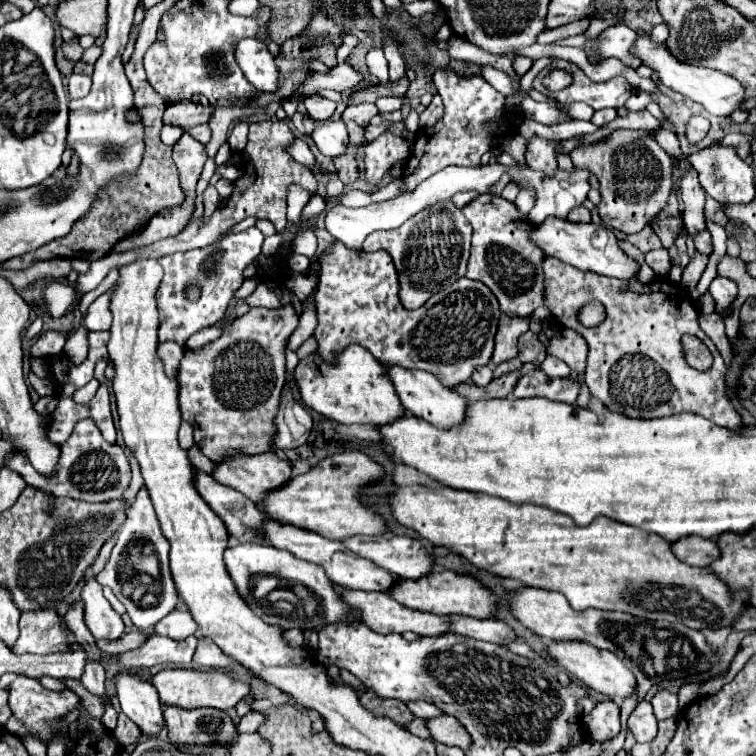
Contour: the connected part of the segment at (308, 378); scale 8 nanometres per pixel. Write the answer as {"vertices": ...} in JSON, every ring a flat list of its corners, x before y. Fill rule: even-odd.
{"vertices":[[360,346,346,348,336,368,320,364,320,356,312,354,298,364,296,384,308,408,338,424,370,424,378,428,384,424,392,424,394,420,408,414,406,408,400,404,400,398,394,390,392,380,388,378,386,368,366,348]]}

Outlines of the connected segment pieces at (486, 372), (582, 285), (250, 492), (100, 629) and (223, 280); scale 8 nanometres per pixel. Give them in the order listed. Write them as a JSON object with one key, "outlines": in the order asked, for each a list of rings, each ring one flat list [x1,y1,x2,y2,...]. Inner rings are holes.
{"outlines":[[[480,366,472,374,472,382,476,386,486,386,490,380,492,380,492,368,490,366]],[[552,256,544,258,544,274,544,304,562,326,586,338,590,350,584,380,592,396,600,398,608,410,630,418,660,418,692,412,726,428,742,426,740,414,724,392,724,360,712,340,700,330,696,322,698,310,682,288,674,288,668,280,654,280,650,284,640,284,636,278,612,280,594,272,582,272],[592,300,602,302,606,318,602,324,586,328,578,320,578,314],[682,334,694,334,708,346,714,356,714,364,708,370,700,372,686,364,680,344]],[[274,452,256,456,234,456,216,466,214,480,230,486,248,496,256,506,264,502,264,496,280,486,286,486,292,478,292,464,278,458]],[[92,574,86,576,86,586,82,590,82,598,86,604,84,620,94,638,116,640,116,636,124,634,124,622,120,614,116,614,110,602,102,594,102,586,94,580]],[[248,228,238,234,228,234,220,242,200,250,162,256,160,264,164,268,164,280,158,288,158,312,162,318,158,330,160,342,174,340,178,344,186,344,186,340,194,332,220,322,234,292,242,286,244,268,260,256,262,242,264,242,264,234,258,228],[188,284,196,284,202,288,202,296,198,302,184,300,184,288]]]}

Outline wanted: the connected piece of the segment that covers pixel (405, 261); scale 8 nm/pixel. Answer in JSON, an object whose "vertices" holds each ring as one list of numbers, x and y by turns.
{"vertices":[[442,202,424,208,412,216,412,220,406,220,400,228,390,232,374,232,364,240,364,252,382,248,392,256,400,280,400,302,404,308,420,308,430,296,442,288,448,288,448,284,454,284,466,274,472,226,460,208,450,204,452,202]]}

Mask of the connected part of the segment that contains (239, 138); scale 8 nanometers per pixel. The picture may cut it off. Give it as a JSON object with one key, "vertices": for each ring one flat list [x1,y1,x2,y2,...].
{"vertices":[[238,124,234,130,232,130,232,134,230,134,230,148,232,148,232,152,236,152,236,154,240,154,242,150,244,150,244,146,246,146,246,142,248,142,248,124]]}

